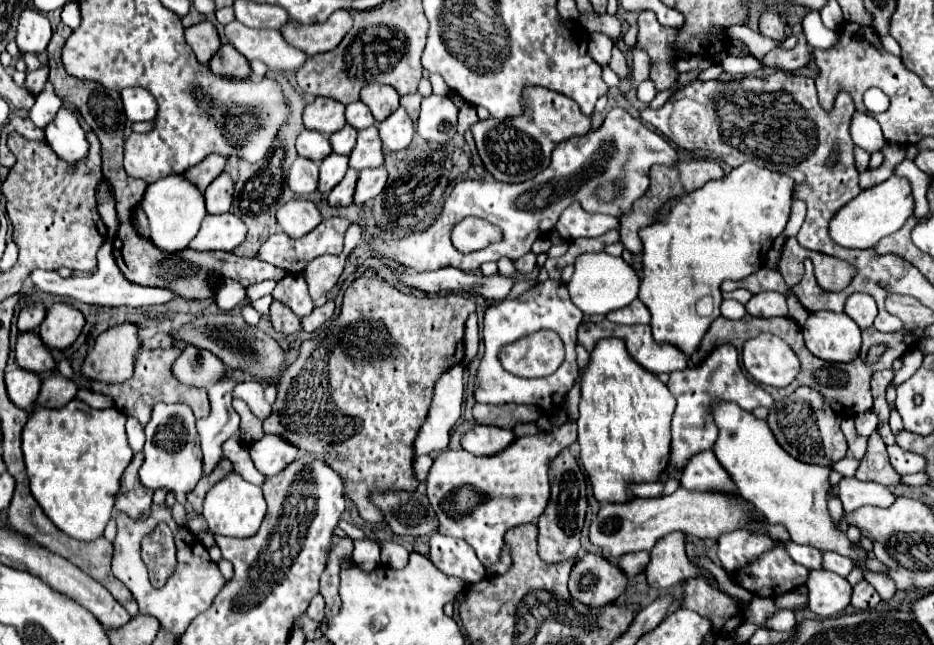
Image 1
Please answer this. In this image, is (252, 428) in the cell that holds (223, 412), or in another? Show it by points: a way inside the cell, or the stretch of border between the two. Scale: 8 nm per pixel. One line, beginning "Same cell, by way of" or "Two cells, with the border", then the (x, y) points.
Two cells, with the border (233, 397), (232, 406), (236, 410), (237, 414), (240, 416), (240, 427), (238, 436)

